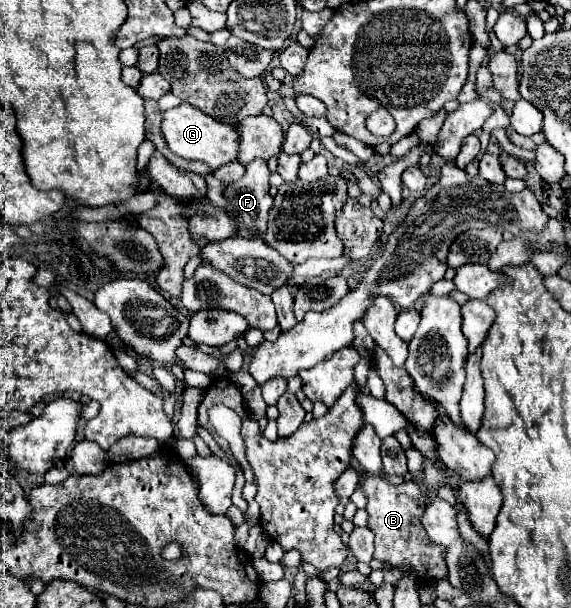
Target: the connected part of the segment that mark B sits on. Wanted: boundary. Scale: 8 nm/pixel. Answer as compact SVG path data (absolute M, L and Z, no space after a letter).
M360 471L358 487L364 491L368 505L368 527L376 535L374 545L374 559L388 561L394 567L402 571L414 569L414 573L420 579L446 579L448 569L444 565L442 547L436 547L428 535L424 535L424 527L420 523L420 515L426 507L426 497L422 495L420 487L414 481L404 481L400 485L392 485L386 479L378 475L368 475L366 471Z

